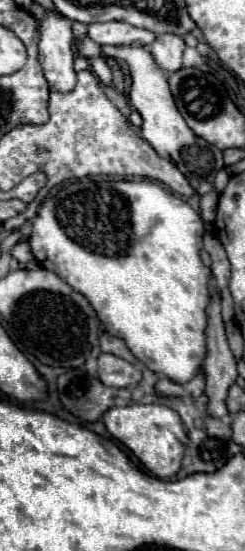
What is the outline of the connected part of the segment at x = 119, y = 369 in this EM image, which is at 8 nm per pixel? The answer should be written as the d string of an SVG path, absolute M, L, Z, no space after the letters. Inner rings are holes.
M101 353L97 361L99 361L97 375L99 375L101 383L107 387L119 387L121 389L121 387L137 385L141 381L141 371L121 357Z

